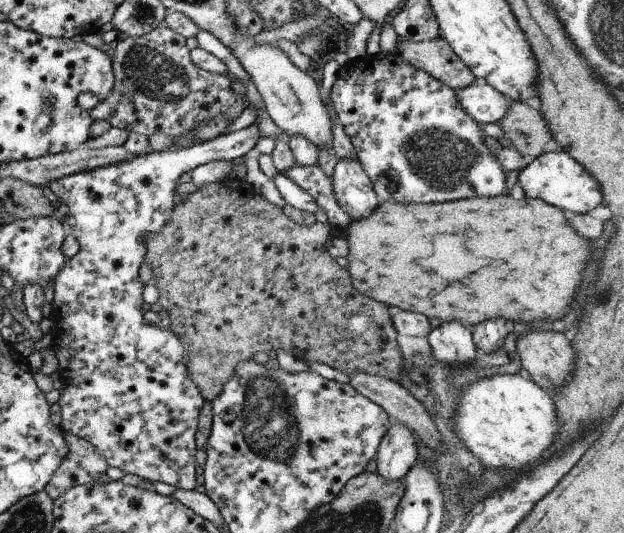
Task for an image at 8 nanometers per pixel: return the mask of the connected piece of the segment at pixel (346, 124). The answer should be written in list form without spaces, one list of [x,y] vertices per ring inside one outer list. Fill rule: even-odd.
[[[396,51],[348,60],[340,68],[329,98],[379,203],[506,194],[505,171],[480,139],[485,137],[481,123],[459,106],[456,91],[407,64]]]

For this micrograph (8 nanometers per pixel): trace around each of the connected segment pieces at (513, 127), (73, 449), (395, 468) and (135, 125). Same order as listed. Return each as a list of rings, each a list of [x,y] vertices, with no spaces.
[[[510,102],[503,114],[503,118],[496,122],[507,138],[521,156],[539,156],[551,134],[545,128],[543,114],[538,107],[528,106],[522,102]]]
[[[71,433],[63,434],[67,454],[57,466],[53,476],[44,486],[44,491],[52,501],[65,494],[73,486],[95,482],[108,467],[103,456],[83,438]]]
[[[392,420],[374,454],[377,474],[386,480],[401,480],[416,462],[417,440],[407,426]]]
[[[163,25],[143,36],[127,36],[125,39],[119,39],[110,57],[114,76],[111,92],[105,100],[89,109],[91,120],[106,120],[111,126],[121,128],[127,133],[134,131],[146,137],[163,133],[173,138],[191,132],[199,124],[209,122],[213,118],[235,120],[241,114],[245,103],[242,98],[231,92],[229,87],[231,77],[228,74],[211,74],[197,68],[191,62],[189,51],[185,46],[185,39]]]

